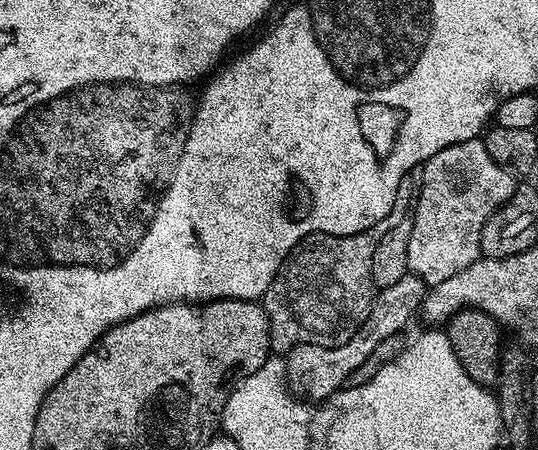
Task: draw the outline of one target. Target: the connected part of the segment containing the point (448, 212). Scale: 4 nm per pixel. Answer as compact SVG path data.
M483 139L451 144L422 165L420 193L416 196L416 213L410 216L410 250L408 270L431 286L446 282L458 270L466 270L481 259L480 235L486 218L494 214L514 194L518 183L513 169L499 164L486 150Z

